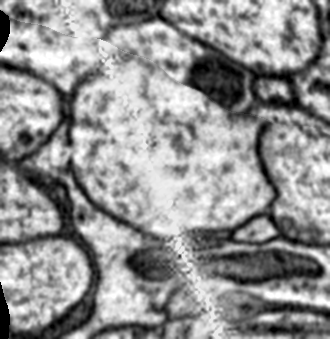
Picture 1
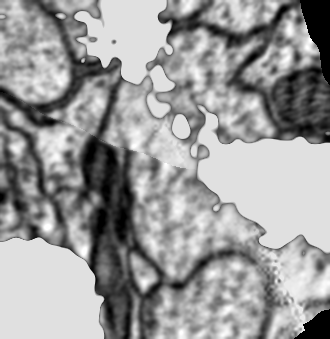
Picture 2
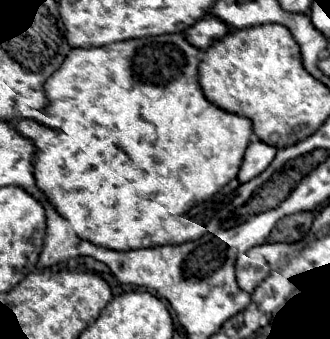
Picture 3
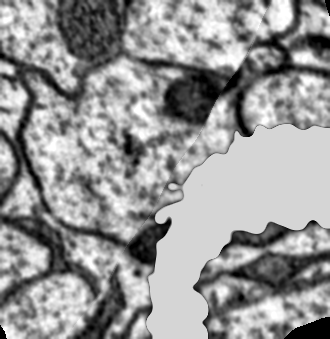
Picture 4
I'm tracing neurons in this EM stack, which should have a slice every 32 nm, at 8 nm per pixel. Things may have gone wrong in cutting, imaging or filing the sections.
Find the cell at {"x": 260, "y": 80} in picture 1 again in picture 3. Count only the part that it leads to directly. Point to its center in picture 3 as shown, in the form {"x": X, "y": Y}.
{"x": 203, "y": 34}

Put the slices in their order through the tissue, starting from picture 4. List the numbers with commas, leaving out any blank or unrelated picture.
4, 2, 3, 1

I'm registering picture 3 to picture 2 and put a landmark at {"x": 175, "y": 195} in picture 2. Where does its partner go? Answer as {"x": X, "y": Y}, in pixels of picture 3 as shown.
{"x": 170, "y": 165}

